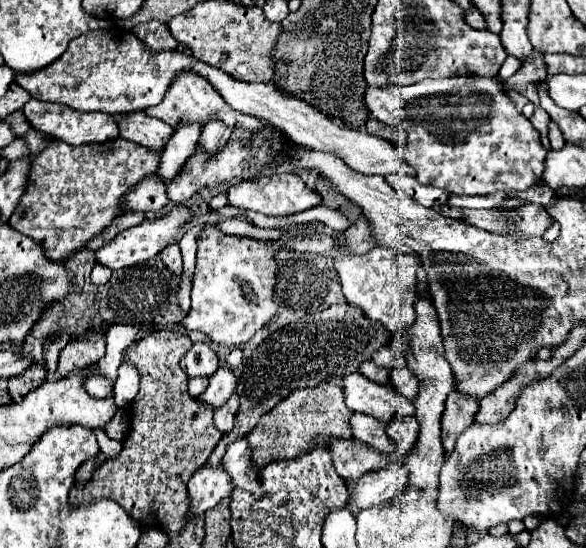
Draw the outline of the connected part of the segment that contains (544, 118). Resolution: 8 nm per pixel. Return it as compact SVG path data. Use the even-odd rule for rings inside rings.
M537 107L535 113L529 117L529 121L531 121L531 125L539 131L539 141L543 141L543 147L549 147L549 137L547 137L547 123L549 123L549 115L547 115L541 107Z

